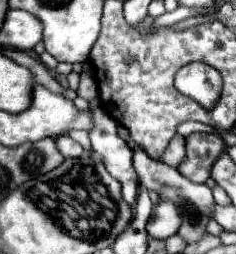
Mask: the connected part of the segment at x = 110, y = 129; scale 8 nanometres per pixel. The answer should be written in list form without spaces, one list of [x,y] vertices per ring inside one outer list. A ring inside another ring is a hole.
[[[102,107],[92,109],[92,151],[102,157],[108,173],[122,183],[124,201],[134,207],[136,205],[136,171],[132,165],[132,149],[128,149],[126,141],[118,135],[118,123],[104,113]]]

